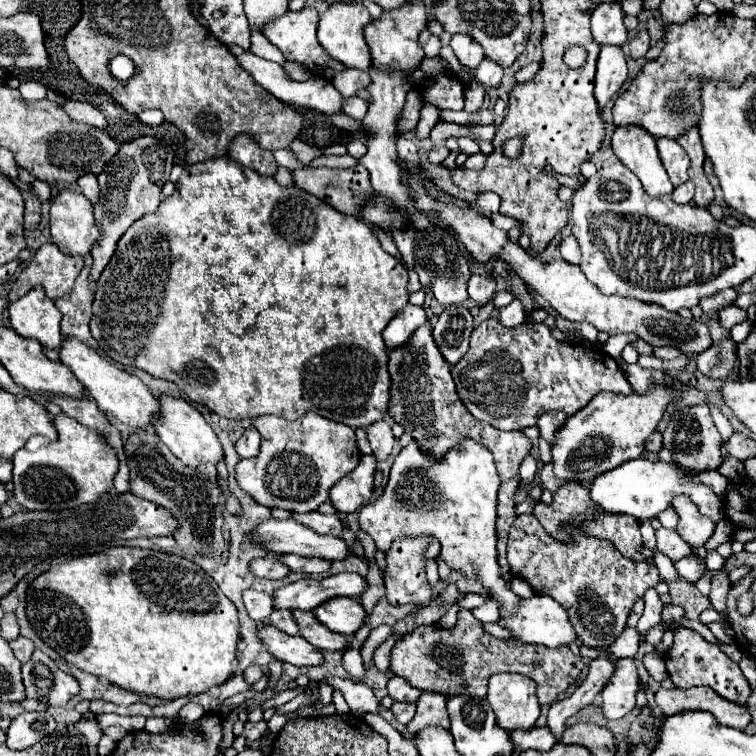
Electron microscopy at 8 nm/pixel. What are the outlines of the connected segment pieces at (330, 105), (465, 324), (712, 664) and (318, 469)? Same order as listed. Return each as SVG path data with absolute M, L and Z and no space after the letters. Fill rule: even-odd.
M243 52L241 56L237 56L237 62L253 76L253 80L257 80L259 86L263 86L265 90L269 90L275 98L279 98L281 102L297 108L297 110L317 110L321 114L335 114L335 112L341 112L343 110L343 96L335 90L335 86L331 82L325 82L323 78L317 78L317 76L311 76L309 80L305 82L293 82L285 70L281 70L281 66L277 66L275 62L271 60L263 60L255 54L249 54L249 52Z
M463 304L447 306L433 328L433 338L439 350L445 354L445 360L453 366L469 350L469 336L473 332L473 316Z
M687 628L675 630L675 640L673 640L673 646L665 654L665 664L669 670L669 678L673 680L673 684L677 688L709 686L725 700L731 700L737 704L745 704L749 694L751 694L749 682L745 680L741 668L717 644L709 644L695 630L687 630Z
M313 412L289 422L279 416L259 416L253 420L253 426L261 432L261 452L255 458L239 460L237 464L237 482L249 492L259 504L269 508L285 508L291 512L313 512L319 504L329 500L329 488L347 476L359 464L359 450L355 442L355 432L343 422L333 422L329 418L317 416Z

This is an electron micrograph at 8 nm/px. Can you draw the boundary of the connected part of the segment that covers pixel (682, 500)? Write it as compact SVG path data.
M677 494L673 498L673 506L679 514L679 524L677 524L677 534L689 544L689 546L705 546L707 540L715 532L715 522L701 514L699 508L691 502L687 494Z

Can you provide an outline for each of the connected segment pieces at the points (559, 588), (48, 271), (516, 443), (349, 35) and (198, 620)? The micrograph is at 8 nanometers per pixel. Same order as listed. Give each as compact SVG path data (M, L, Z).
M521 514L513 522L507 542L507 560L515 578L521 576L537 594L547 594L565 606L579 640L599 650L605 650L621 636L635 598L643 596L647 588L659 582L659 572L653 564L633 562L611 542L593 536L579 536L575 542L559 542L545 534L545 528L533 514Z
M43 244L35 252L29 266L23 268L19 278L15 280L9 292L9 300L19 300L35 286L43 286L45 294L51 300L57 300L61 298L61 294L69 294L81 268L81 256L67 256L57 248L57 244Z
M467 422L467 426L471 428L467 436L491 450L501 482L515 478L521 458L525 458L525 454L531 450L531 440L521 430L505 432L485 422L477 422L475 426Z
M333 4L319 20L319 30L317 30L319 42L325 48L325 52L335 60L339 60L345 68L367 70L371 66L371 52L363 38L363 28L369 20L371 16L363 4Z
M109 548L105 552L93 554L93 556L81 556L67 560L59 566L49 568L45 574L35 578L27 590L27 616L35 632L67 662L75 664L77 668L93 674L93 676L105 676L109 678L111 684L137 692L137 694L147 694L147 696L157 696L157 698L167 698L175 700L181 696L193 696L207 692L211 686L219 686L227 682L233 676L233 658L237 658L237 642L241 638L239 632L239 618L237 618L237 608L233 602L221 592L217 582L209 578L197 564L191 560L173 556L173 554L163 554L163 552L153 552L153 550L141 550L141 548Z

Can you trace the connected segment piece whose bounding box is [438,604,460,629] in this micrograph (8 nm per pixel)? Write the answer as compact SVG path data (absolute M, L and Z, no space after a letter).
M455 604L453 605L438 621L441 629L451 629L457 621L457 614L460 611L460 607Z

